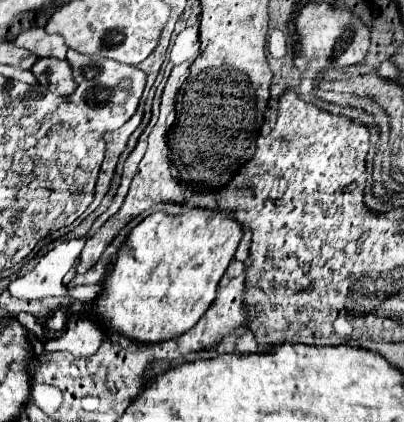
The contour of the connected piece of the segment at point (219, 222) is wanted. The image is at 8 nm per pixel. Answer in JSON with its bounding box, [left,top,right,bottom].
[93,209,243,343]

